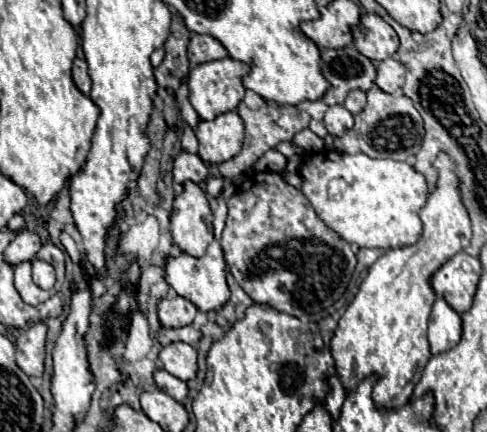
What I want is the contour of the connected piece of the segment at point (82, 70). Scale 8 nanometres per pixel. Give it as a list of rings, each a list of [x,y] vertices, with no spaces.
[[[74,59],[74,67],[72,67],[72,77],[74,77],[74,83],[76,87],[88,95],[90,93],[90,75],[88,75],[88,65],[84,59]]]

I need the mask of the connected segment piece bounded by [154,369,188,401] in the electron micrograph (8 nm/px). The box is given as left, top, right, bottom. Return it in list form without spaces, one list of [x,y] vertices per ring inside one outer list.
[[[158,369],[158,371],[154,373],[154,381],[156,381],[156,385],[158,385],[160,391],[168,393],[168,395],[174,397],[176,401],[184,401],[186,395],[188,395],[186,383],[180,381],[180,379],[176,379],[174,375],[170,375],[170,373],[164,371],[164,369]]]

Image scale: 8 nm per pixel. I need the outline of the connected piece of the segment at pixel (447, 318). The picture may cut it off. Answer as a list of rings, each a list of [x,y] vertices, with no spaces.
[[[436,299],[430,313],[428,341],[432,355],[456,347],[462,335],[462,317],[444,299]]]

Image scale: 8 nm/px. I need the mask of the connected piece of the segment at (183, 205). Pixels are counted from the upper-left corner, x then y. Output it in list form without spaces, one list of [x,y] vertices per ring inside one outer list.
[[[186,181],[182,185],[182,193],[174,197],[172,203],[172,217],[170,217],[170,233],[174,243],[180,247],[180,251],[194,255],[194,257],[202,257],[206,253],[206,247],[210,245],[210,241],[214,241],[214,229],[212,229],[212,211],[208,207],[208,199],[206,193],[194,183],[194,181]]]

